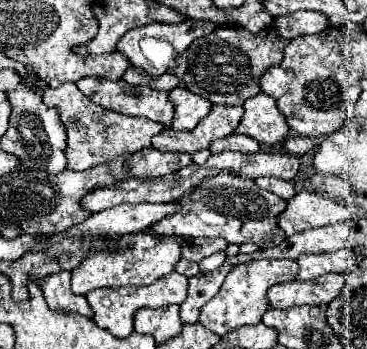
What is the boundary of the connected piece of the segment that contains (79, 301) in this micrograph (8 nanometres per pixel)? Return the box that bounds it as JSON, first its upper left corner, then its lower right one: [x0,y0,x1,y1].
[41,271,91,317]

